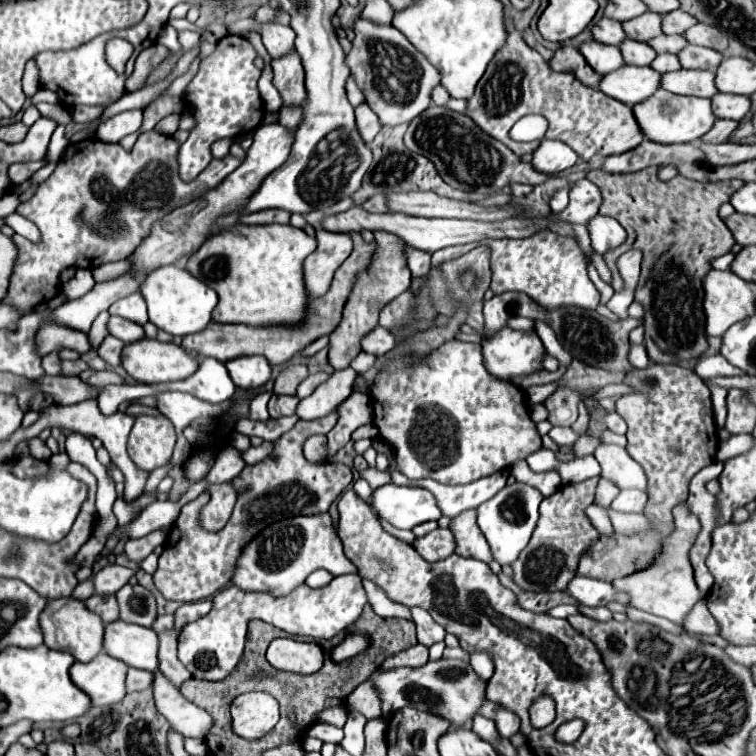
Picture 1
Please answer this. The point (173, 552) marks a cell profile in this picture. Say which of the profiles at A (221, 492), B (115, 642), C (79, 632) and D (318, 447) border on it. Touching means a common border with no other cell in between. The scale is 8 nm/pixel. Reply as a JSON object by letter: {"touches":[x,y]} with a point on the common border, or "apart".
{"A":{"touches":[235,493]},"B":"apart","C":"apart","D":{"touches":[303,450]}}

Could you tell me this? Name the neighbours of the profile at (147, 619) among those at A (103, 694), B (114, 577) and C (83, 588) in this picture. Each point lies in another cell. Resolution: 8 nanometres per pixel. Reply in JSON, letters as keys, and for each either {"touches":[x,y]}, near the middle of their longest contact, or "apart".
{"A":"apart","B":{"touches":[120,587]},"C":"apart"}

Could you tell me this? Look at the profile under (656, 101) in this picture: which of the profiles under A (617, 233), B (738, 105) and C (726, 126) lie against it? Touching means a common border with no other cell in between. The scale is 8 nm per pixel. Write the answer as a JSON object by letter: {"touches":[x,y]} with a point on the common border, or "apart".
{"A":"apart","B":{"touches":[711,108]},"C":{"touches":[707,130]}}

